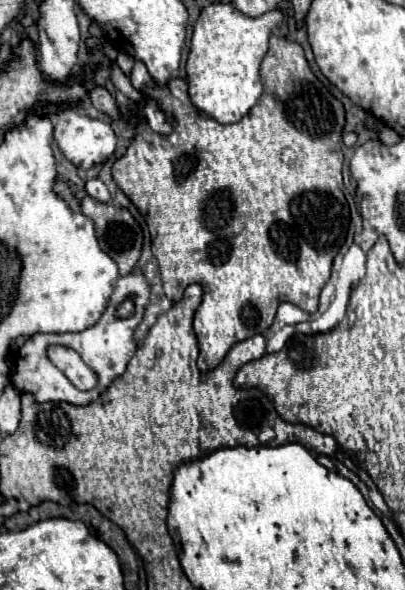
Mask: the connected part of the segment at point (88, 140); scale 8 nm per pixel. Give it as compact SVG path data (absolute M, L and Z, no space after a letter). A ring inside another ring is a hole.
M71 110L63 122L55 124L55 142L61 154L83 170L105 162L117 148L111 124L77 110Z

